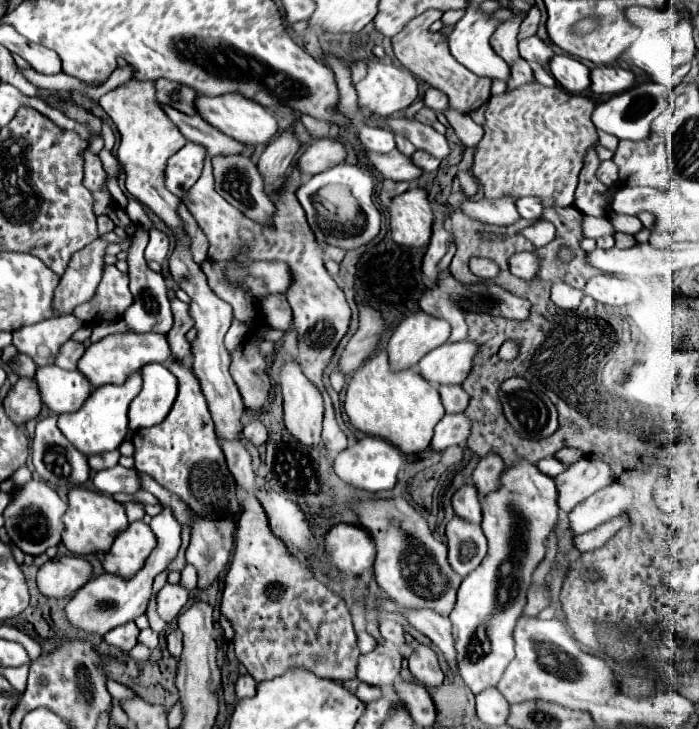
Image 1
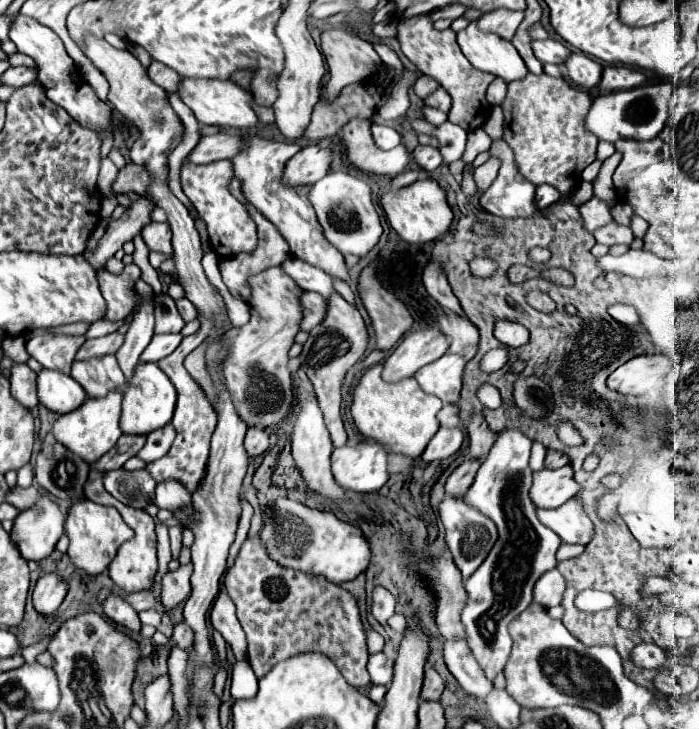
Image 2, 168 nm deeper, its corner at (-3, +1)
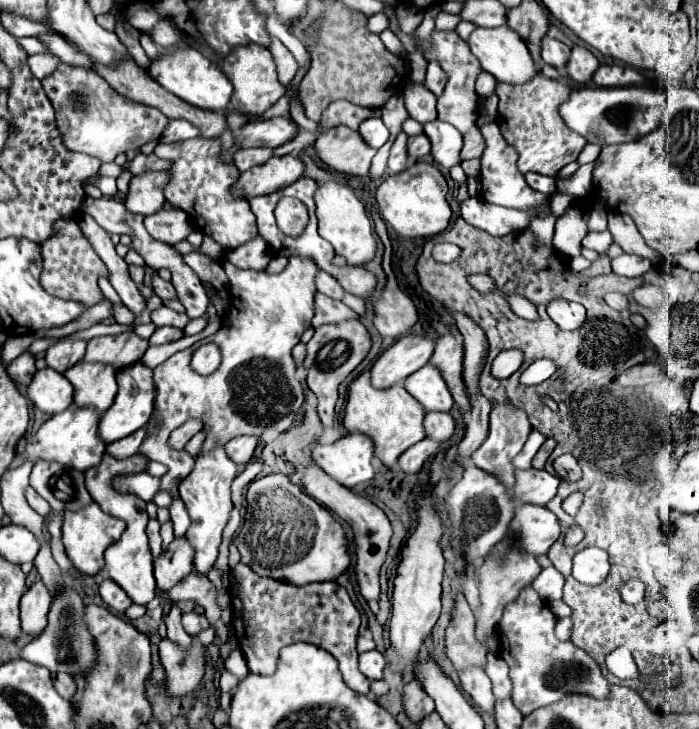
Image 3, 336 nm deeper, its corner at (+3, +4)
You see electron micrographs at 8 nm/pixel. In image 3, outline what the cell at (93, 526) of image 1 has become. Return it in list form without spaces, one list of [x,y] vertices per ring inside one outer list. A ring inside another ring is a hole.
[[[96,502],[88,504],[86,508],[80,508],[78,512],[64,512],[64,524],[62,524],[62,542],[66,548],[66,556],[68,560],[82,572],[88,576],[98,574],[98,570],[104,566],[104,550],[114,544],[122,532],[124,532],[126,524],[110,514],[104,514],[102,508],[98,508]]]

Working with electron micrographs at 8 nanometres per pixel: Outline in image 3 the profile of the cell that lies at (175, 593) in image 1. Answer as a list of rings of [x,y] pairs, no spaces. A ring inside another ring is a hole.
[[[178,538],[170,544],[168,552],[154,560],[154,576],[160,590],[174,588],[180,580],[184,580],[192,572],[194,550],[186,542],[186,538]]]

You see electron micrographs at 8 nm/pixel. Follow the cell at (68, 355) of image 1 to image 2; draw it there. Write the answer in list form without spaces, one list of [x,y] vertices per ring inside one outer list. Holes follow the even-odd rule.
[[[110,333],[98,339],[88,339],[84,343],[84,347],[78,351],[76,359],[92,359],[92,357],[104,357],[104,355],[116,355],[118,349],[124,343],[124,335],[122,333]]]

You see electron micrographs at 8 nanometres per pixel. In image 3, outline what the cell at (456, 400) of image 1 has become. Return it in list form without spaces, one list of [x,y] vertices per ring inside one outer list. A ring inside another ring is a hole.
[[[428,412],[424,418],[426,436],[446,442],[454,434],[454,418],[450,412]]]

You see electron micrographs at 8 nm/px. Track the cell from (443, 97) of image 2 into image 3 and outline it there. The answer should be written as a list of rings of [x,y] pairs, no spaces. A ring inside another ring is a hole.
[[[430,62],[430,64],[428,64],[428,72],[426,72],[424,86],[426,86],[434,96],[442,96],[444,84],[446,84],[446,74],[444,74],[444,70],[438,68],[436,62]]]

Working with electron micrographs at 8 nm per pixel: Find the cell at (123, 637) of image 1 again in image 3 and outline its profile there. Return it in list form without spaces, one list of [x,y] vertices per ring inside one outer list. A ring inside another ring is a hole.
[[[104,580],[104,582],[100,584],[100,596],[102,596],[104,604],[106,604],[112,612],[116,612],[116,614],[120,614],[120,616],[126,612],[126,608],[132,606],[132,600],[128,598],[128,594],[126,594],[116,582],[112,582],[112,580]]]

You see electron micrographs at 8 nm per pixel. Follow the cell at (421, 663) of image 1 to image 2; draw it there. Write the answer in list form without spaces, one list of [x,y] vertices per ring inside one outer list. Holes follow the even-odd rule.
[[[426,665],[426,669],[424,669],[424,685],[422,685],[420,697],[424,701],[440,701],[442,691],[444,691],[442,677],[430,665]]]

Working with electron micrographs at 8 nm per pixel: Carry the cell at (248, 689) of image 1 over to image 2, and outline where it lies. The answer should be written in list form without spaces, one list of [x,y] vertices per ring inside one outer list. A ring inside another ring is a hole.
[[[236,661],[232,667],[232,697],[234,699],[250,699],[258,691],[258,679],[248,667],[248,661]]]

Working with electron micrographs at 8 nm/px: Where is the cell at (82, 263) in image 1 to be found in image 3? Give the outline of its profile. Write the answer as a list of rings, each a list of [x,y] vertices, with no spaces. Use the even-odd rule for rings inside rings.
[[[146,172],[134,176],[128,186],[128,194],[124,198],[124,206],[130,214],[150,216],[158,212],[164,204],[162,186],[168,180],[168,172]]]

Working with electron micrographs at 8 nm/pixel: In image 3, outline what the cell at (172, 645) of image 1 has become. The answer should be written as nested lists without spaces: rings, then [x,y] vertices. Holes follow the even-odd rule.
[[[190,612],[190,614],[182,614],[182,626],[184,626],[184,630],[190,636],[196,636],[202,630],[208,628],[208,620],[206,620],[206,616],[200,616],[196,612]]]

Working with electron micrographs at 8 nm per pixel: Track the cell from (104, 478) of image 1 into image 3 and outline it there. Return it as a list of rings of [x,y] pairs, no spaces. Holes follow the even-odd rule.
[[[134,472],[134,474],[126,474],[126,476],[116,476],[112,480],[112,488],[116,492],[130,492],[132,496],[138,496],[142,498],[144,502],[150,502],[156,492],[158,492],[158,486],[160,486],[160,480],[158,478],[152,478],[150,474],[146,472]]]

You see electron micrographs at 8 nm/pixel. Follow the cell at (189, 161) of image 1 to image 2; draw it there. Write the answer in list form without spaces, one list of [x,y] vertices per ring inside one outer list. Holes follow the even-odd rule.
[[[212,135],[212,137],[202,137],[198,145],[190,153],[190,161],[200,165],[200,163],[210,163],[218,159],[232,159],[234,155],[240,153],[244,143],[238,139],[238,135]]]

